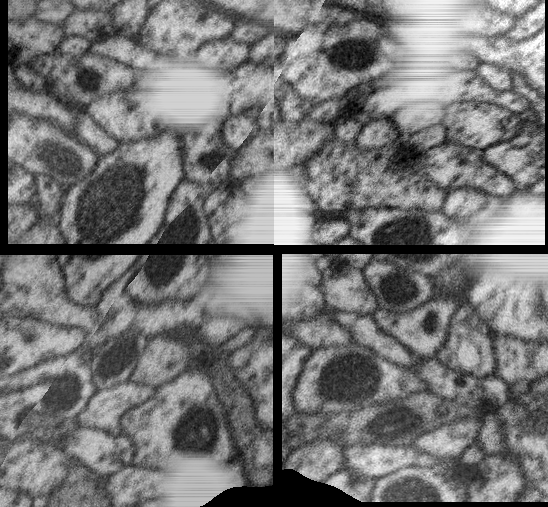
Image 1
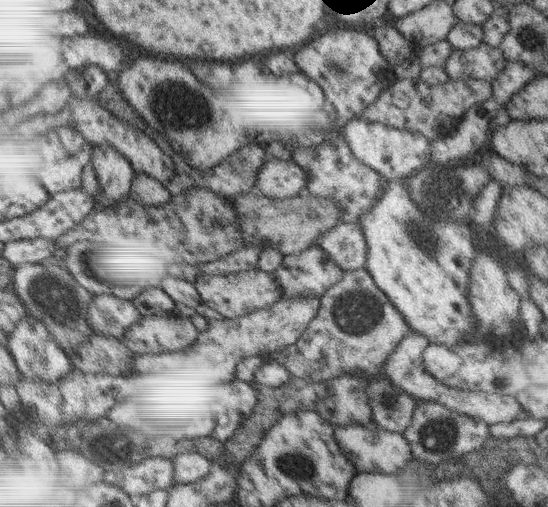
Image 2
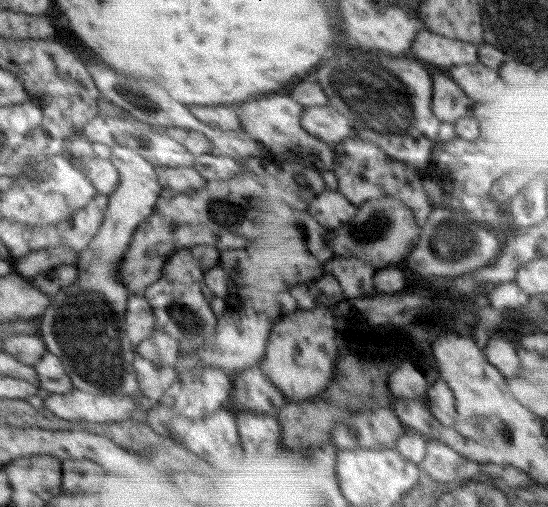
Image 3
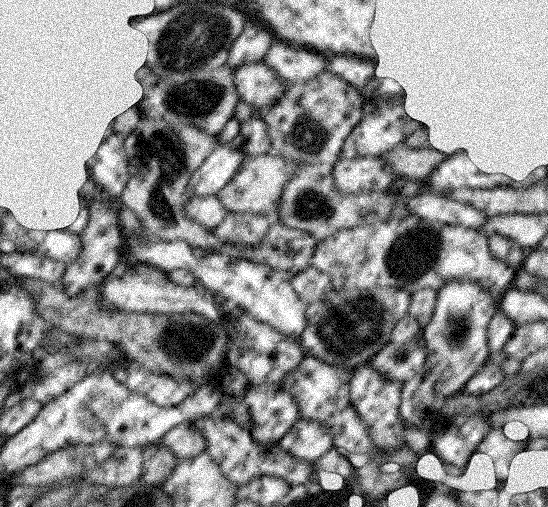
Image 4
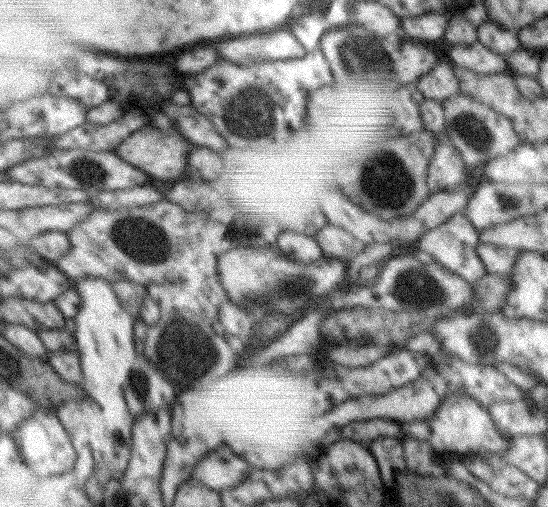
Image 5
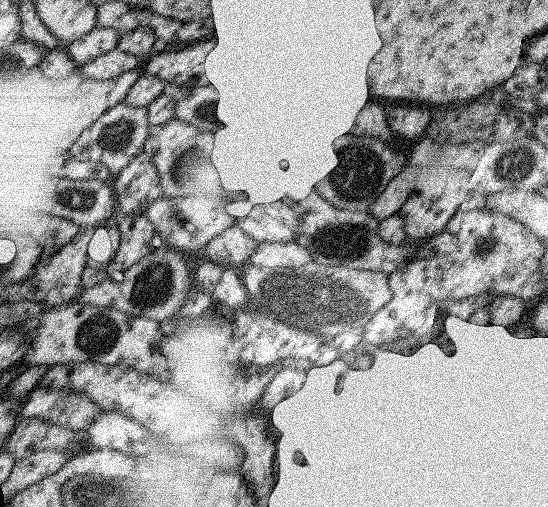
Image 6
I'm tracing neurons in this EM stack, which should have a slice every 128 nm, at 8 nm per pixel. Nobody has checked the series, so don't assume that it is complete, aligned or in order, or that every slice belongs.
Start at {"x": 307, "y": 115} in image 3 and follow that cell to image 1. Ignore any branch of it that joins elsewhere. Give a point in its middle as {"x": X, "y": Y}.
{"x": 220, "y": 56}

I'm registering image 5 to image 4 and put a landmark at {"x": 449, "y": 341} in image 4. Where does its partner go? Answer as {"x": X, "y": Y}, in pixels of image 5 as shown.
{"x": 111, "y": 322}

